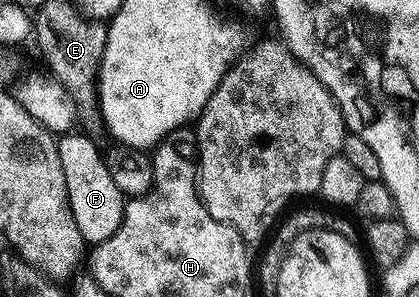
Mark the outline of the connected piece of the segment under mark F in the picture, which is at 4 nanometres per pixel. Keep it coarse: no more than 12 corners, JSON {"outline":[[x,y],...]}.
{"outline":[[62,134],[59,161],[75,225],[96,245],[127,199],[88,134]]}

